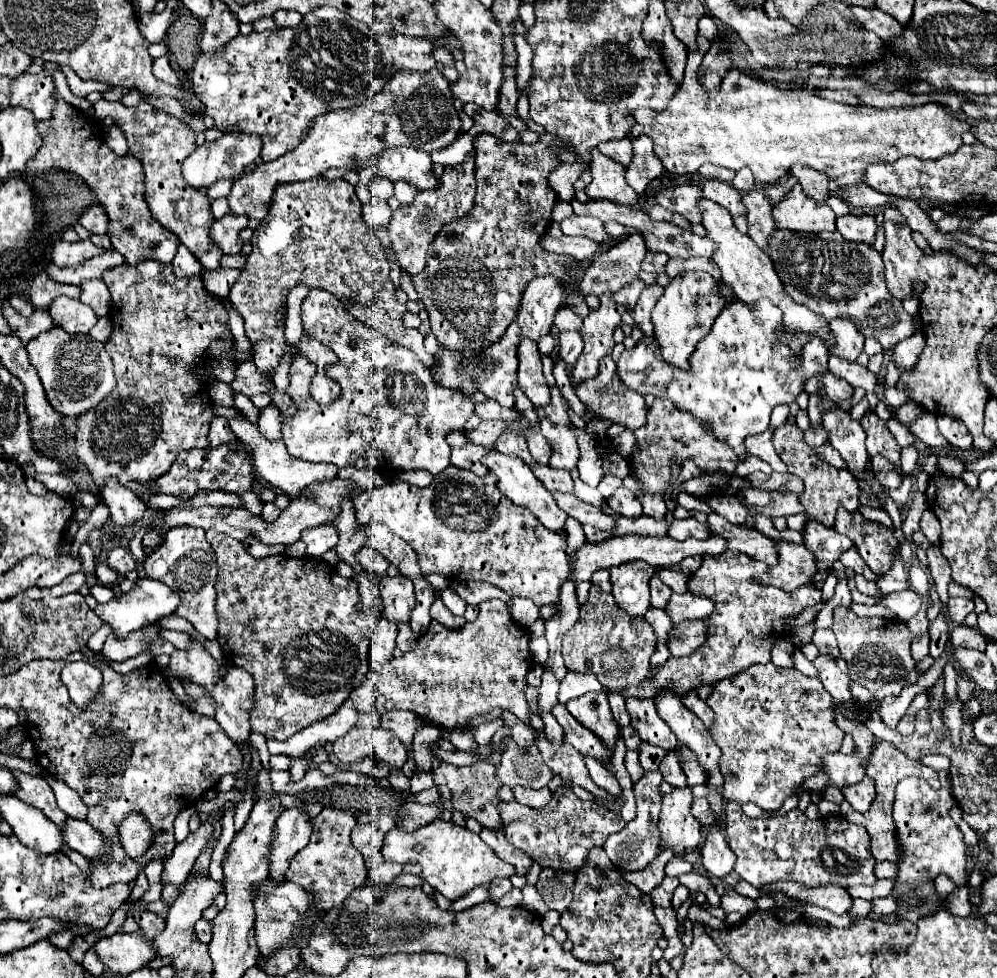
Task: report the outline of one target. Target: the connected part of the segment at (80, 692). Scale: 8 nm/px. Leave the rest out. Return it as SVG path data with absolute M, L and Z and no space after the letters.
M75 661L75 663L67 663L63 667L61 681L69 689L71 701L79 709L87 709L89 703L95 701L97 695L101 693L103 673L87 661Z

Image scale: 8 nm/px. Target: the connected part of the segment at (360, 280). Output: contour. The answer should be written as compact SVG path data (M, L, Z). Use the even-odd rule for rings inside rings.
M313 177L309 181L301 183L287 183L279 185L279 189L273 195L273 203L265 219L259 223L259 227L253 231L253 241L251 241L251 255L241 271L239 281L231 287L229 301L237 307L241 317L245 319L245 331L247 337L253 343L253 363L263 375L273 375L275 369L281 363L283 355L291 355L291 359L303 355L311 363L315 363L319 369L325 365L335 365L337 357L335 353L325 347L317 337L301 337L297 345L289 345L285 339L285 305L287 305L287 295L293 287L297 285L307 285L309 289L325 289L333 293L335 297L347 301L349 305L359 303L363 307L383 307L389 317L399 319L407 311L403 303L397 301L395 297L395 287L389 281L389 265L383 253L383 245L373 237L373 233L363 225L363 211L361 211L361 201L355 193L355 187L343 179L335 179L331 183L325 183L321 177Z

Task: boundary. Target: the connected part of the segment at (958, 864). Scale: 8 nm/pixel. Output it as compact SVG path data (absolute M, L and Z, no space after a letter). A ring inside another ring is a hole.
M941 770L938 775L941 782L941 788L938 790L933 789L925 779L919 777L905 777L903 781L899 781L893 807L895 839L897 839L897 879L895 881L881 879L873 887L847 889L851 897L861 897L867 901L875 897L887 897L897 883L925 883L933 881L941 873L945 873L951 881L955 881L957 887L963 887L967 883L963 833L949 815L949 804L954 804L955 799L950 791L948 771Z

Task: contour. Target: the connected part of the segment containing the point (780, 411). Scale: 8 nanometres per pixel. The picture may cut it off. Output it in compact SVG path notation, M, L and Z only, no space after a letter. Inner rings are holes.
M787 404L776 406L770 416L770 426L777 428L784 425L789 415L790 410Z

